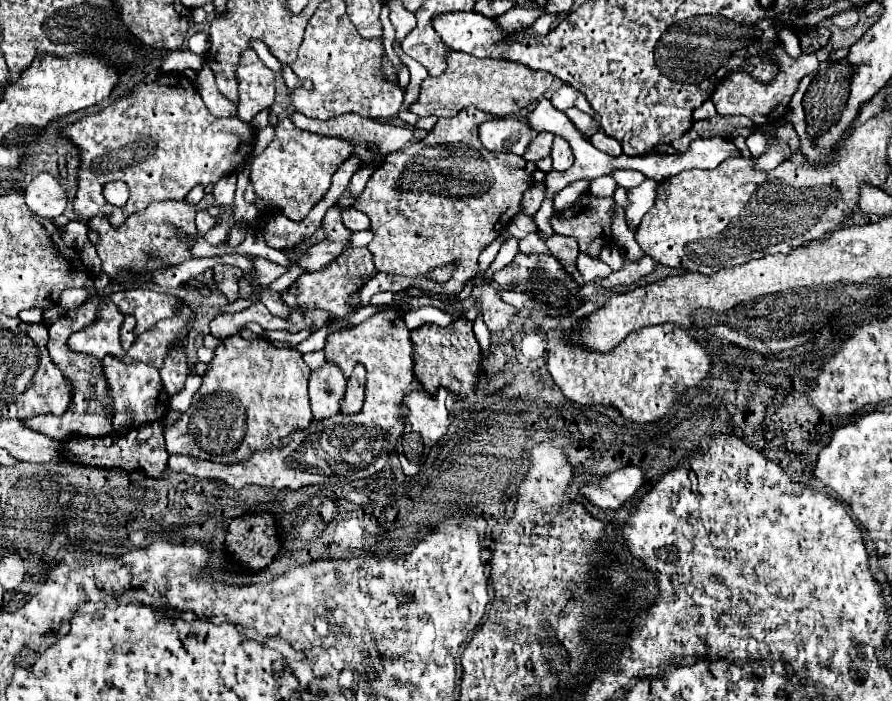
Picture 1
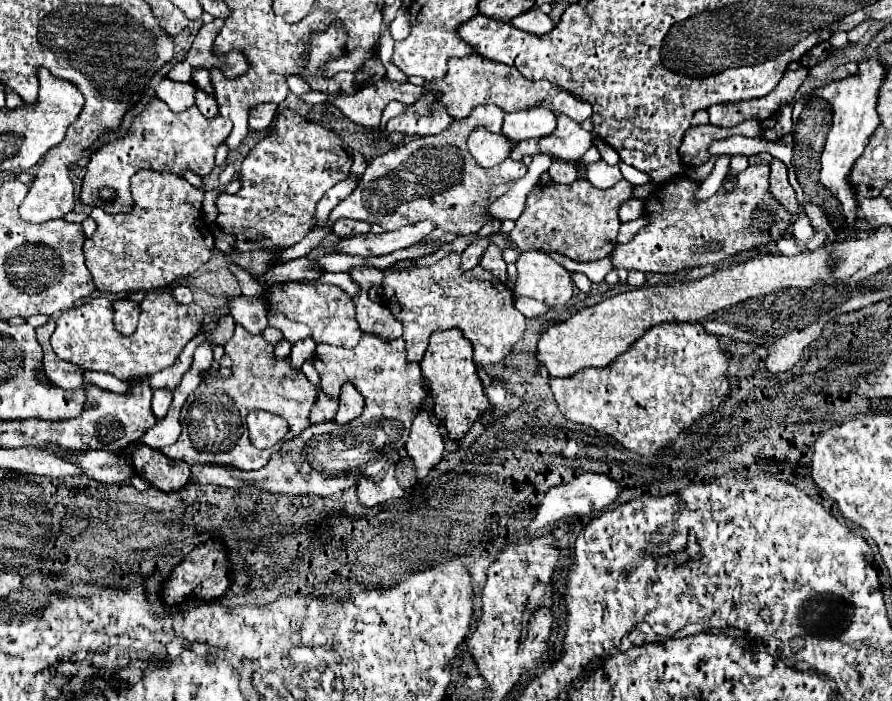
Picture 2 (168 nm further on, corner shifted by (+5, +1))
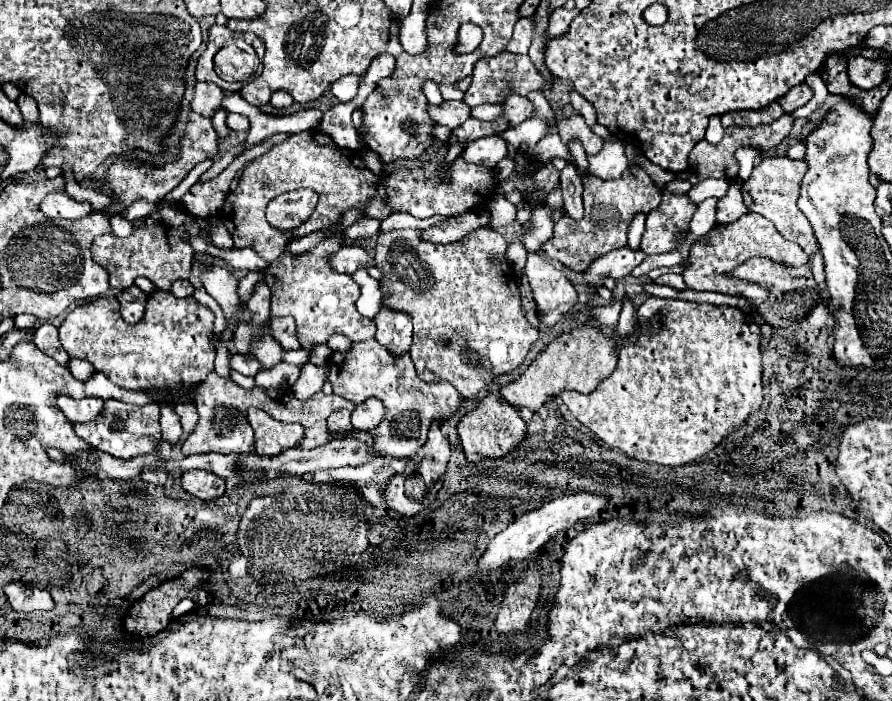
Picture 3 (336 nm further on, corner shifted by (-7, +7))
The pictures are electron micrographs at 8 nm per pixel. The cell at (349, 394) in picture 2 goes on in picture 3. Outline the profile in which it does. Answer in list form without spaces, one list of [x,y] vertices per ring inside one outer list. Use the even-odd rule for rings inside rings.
[[[368,398],[364,404],[358,404],[352,412],[352,424],[356,430],[372,430],[376,428],[384,418],[384,404],[376,398]]]

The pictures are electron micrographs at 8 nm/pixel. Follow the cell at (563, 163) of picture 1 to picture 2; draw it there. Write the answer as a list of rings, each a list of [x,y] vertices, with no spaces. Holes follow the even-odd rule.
[[[554,158],[548,174],[558,184],[572,184],[576,180],[576,168],[572,168],[572,162],[566,162],[560,158]]]

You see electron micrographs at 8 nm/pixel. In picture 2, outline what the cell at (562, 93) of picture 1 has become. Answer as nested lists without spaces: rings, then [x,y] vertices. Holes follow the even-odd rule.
[[[560,90],[560,92],[554,96],[552,106],[554,106],[560,114],[566,114],[566,116],[570,116],[570,118],[576,120],[576,122],[582,122],[582,120],[590,118],[590,114],[592,114],[592,108],[590,108],[590,104],[588,104],[586,100],[580,100],[580,98],[576,98],[576,96],[570,96],[570,92],[566,92],[566,90]]]

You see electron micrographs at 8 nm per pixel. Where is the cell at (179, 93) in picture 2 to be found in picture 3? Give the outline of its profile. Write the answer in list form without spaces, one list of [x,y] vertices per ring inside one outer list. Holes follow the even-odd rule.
[[[196,82],[192,110],[206,118],[212,118],[216,114],[216,110],[222,110],[222,90],[218,90],[218,86],[212,86],[206,82]]]

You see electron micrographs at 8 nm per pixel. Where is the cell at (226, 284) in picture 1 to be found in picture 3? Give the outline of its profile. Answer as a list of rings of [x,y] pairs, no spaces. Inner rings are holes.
[[[286,316],[286,318],[270,318],[270,330],[272,336],[282,344],[284,350],[298,350],[300,342],[296,338],[296,322]]]

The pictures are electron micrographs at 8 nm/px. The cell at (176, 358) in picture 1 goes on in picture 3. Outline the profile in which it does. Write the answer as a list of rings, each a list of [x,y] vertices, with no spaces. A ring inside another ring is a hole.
[[[164,404],[162,406],[162,418],[160,418],[160,426],[162,426],[162,438],[170,444],[178,444],[182,438],[182,426],[180,420],[174,412],[172,404]]]

